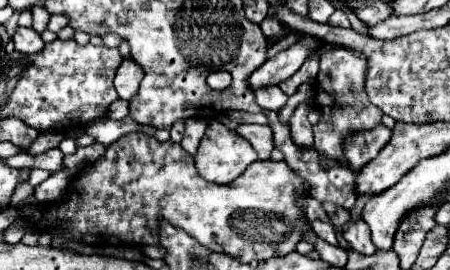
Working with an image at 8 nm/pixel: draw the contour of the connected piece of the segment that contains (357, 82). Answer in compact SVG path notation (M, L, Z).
M327 45L321 53L321 69L317 75L317 85L319 85L319 113L321 121L313 125L315 133L315 149L321 157L335 159L339 165L348 165L343 157L343 139L347 133L357 133L357 131L369 131L381 125L383 111L373 107L367 91L365 91L365 75L367 75L367 61L365 57L353 53L351 49L345 49L341 45Z

